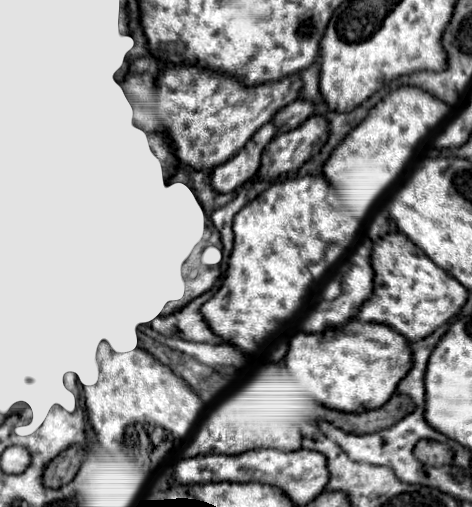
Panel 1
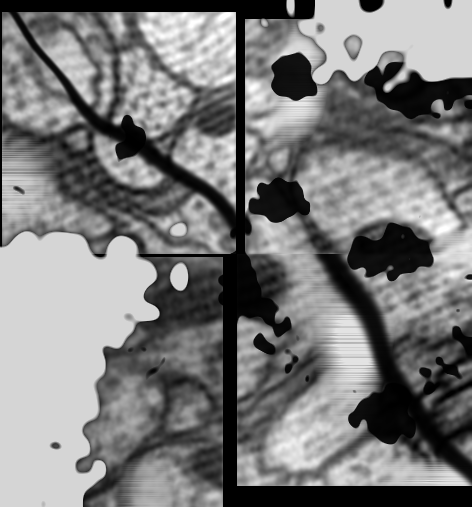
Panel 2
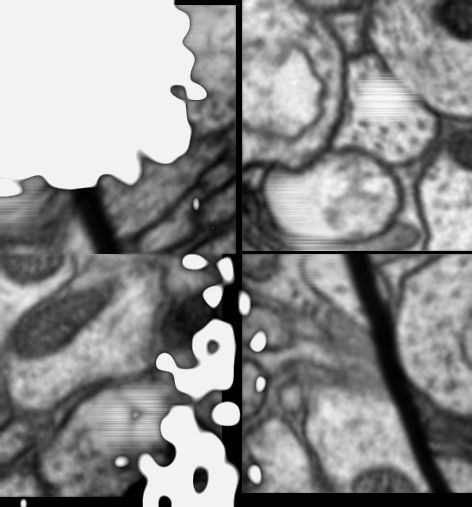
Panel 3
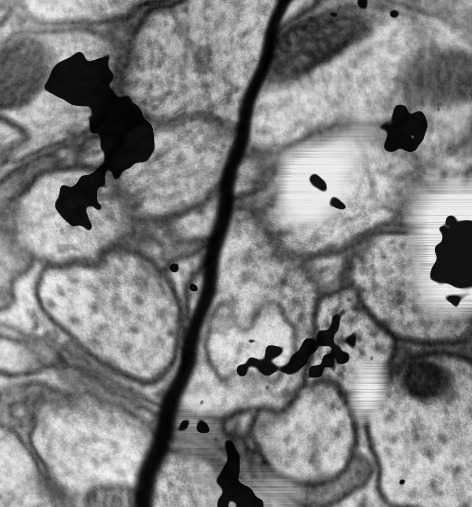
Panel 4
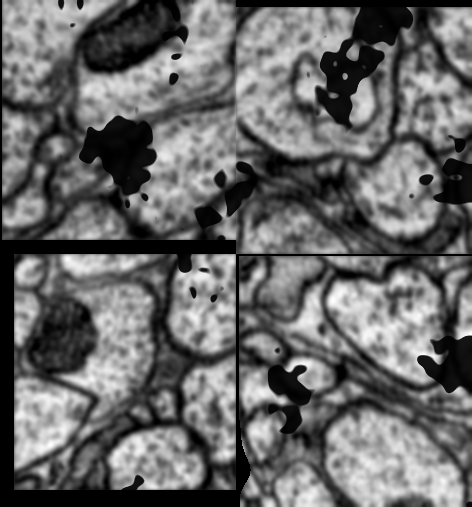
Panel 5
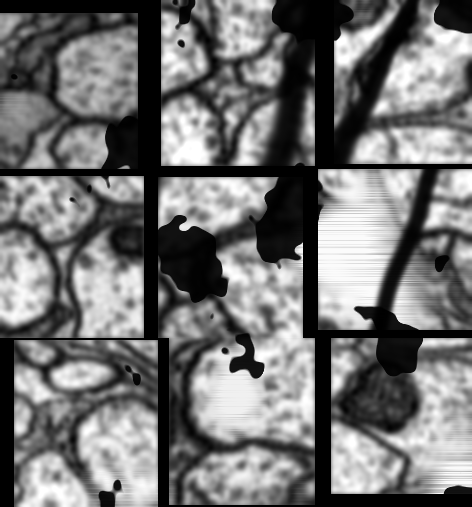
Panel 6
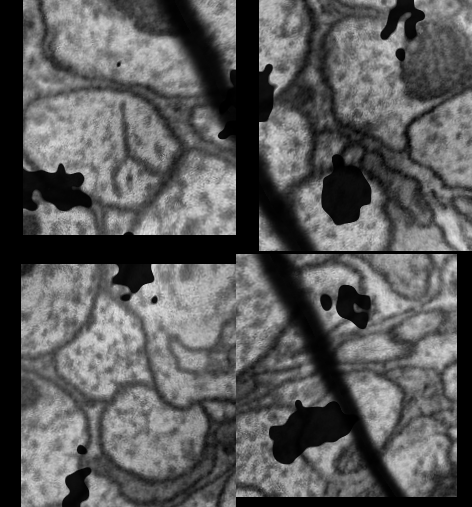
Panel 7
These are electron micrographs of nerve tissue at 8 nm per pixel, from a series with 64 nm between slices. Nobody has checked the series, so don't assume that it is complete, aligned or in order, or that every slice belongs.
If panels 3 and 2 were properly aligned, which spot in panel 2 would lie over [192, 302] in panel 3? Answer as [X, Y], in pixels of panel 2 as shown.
[198, 275]

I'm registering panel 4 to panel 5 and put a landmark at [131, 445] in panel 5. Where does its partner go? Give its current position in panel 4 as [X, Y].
[50, 186]

